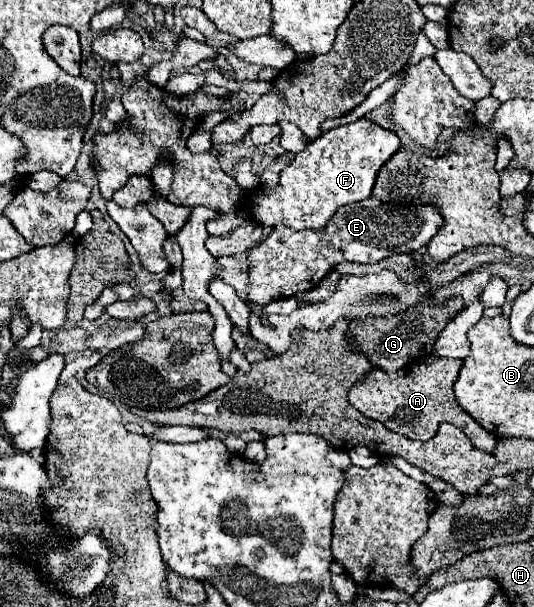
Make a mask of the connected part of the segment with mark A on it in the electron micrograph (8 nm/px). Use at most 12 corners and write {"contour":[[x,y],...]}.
{"contour":[[423,358],[373,368],[349,392],[371,420],[411,440],[441,422],[475,448],[495,436],[455,400],[463,360]]}

